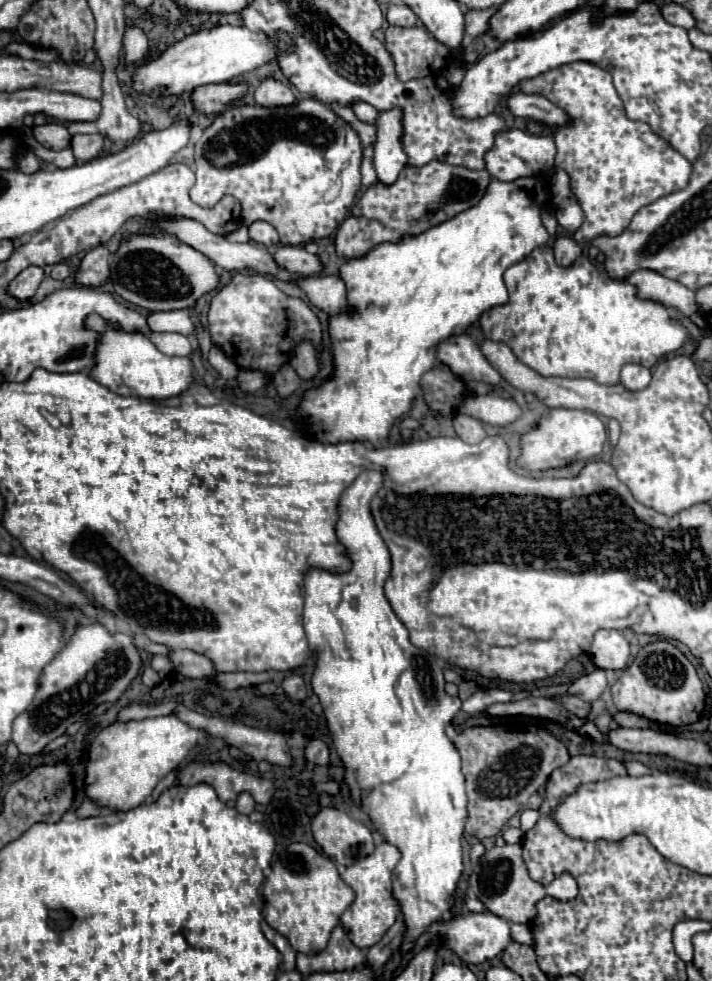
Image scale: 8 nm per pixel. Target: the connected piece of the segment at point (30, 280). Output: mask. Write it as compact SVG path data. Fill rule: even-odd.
M29 266L29 268L21 270L21 272L17 274L17 278L9 284L9 292L11 292L15 298L19 298L19 300L29 300L29 298L33 298L35 290L39 288L43 276L45 276L45 274L43 274L43 268L39 268L39 266Z

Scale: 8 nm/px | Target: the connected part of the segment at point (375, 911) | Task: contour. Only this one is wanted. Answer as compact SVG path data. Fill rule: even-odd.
M381 842L377 846L377 850L373 854L369 854L369 858L355 862L353 866L347 866L341 872L343 882L349 884L355 892L353 904L341 916L341 926L347 932L349 940L361 950L367 950L373 944L377 944L381 940L381 936L393 926L393 922L399 914L397 900L391 896L391 872L395 868L395 864L399 862L399 858L401 858L401 854L395 846Z

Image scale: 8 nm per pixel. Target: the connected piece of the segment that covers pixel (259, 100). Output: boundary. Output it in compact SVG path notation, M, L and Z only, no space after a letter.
M265 80L261 86L257 86L255 90L255 104L257 106L291 106L297 102L297 96L293 94L293 90L279 82L279 80Z

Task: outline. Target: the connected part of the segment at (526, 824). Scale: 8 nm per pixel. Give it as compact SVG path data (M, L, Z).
M525 810L525 812L521 812L521 830L523 832L531 830L535 826L537 818L539 818L539 812L537 810Z

